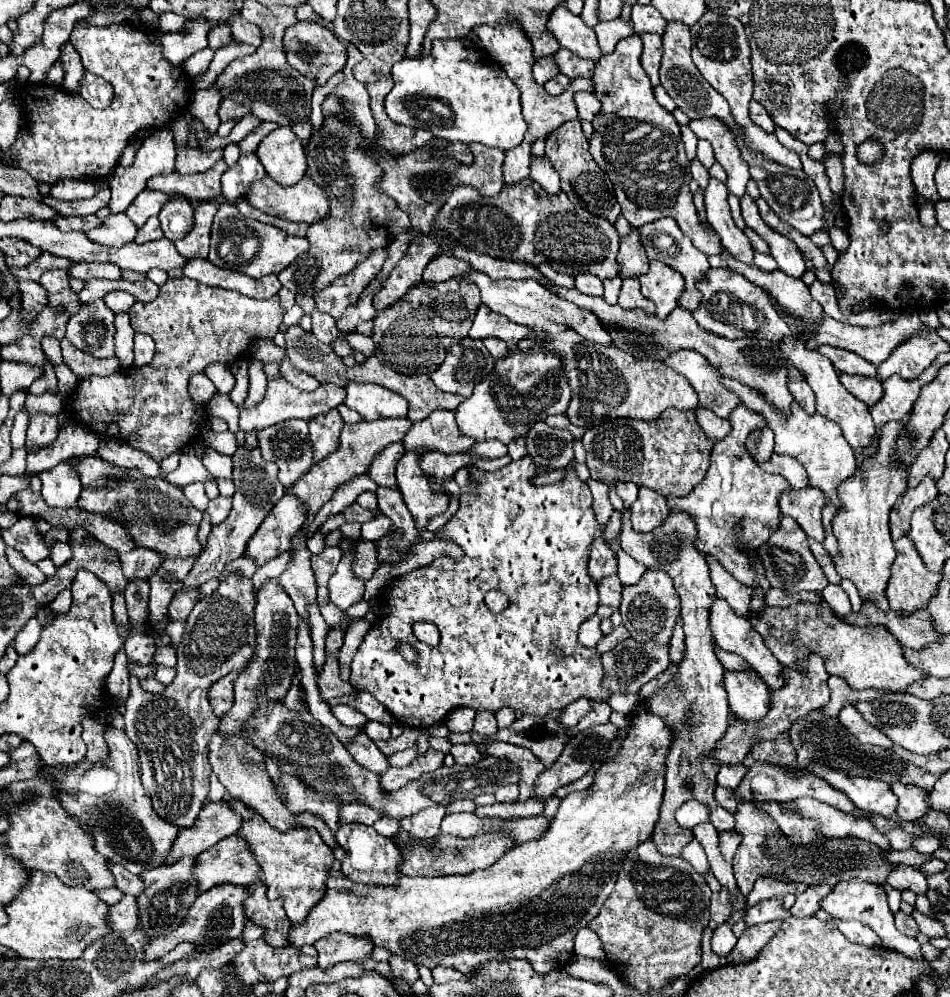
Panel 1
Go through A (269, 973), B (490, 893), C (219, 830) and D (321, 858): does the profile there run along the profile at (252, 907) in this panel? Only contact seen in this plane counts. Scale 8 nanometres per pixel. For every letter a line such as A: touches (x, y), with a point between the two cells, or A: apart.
A: touches (263, 936)
B: touches (288, 935)
C: apart
D: touches (276, 899)

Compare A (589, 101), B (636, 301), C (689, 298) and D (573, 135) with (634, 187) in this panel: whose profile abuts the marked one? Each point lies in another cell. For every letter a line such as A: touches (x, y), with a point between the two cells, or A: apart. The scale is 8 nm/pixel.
A: touches (599, 103)
B: apart
C: touches (691, 242)
D: touches (607, 176)

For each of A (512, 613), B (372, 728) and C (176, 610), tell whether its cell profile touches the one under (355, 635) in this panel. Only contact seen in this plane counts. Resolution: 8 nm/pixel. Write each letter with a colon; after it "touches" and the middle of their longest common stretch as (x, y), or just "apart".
A: touches (355, 653)
B: apart
C: apart

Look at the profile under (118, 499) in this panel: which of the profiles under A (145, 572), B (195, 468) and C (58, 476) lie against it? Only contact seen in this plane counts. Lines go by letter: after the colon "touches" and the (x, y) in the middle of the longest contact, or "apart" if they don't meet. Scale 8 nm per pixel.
A: touches (152, 549)
B: touches (172, 483)
C: touches (79, 496)

